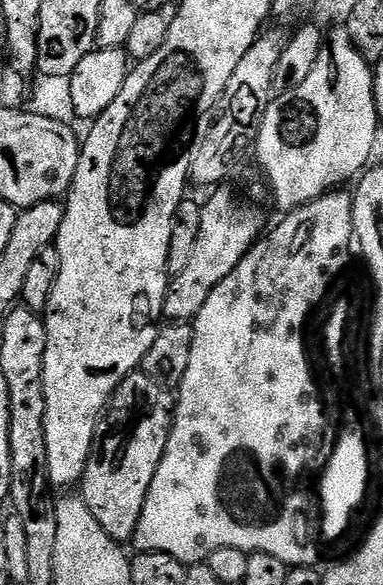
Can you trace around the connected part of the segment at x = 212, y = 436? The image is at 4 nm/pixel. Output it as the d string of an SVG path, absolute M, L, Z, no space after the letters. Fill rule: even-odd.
M335 189L321 195L319 199L312 200L311 203L306 203L302 207L296 207L293 211L283 214L281 216L282 220L274 228L271 226L259 238L258 242L251 247L250 252L240 261L240 265L236 265L236 269L232 269L232 273L228 273L228 277L224 277L224 281L220 281L220 285L216 285L216 289L212 289L212 293L208 293L208 301L204 301L204 309L200 309L200 313L192 321L194 329L192 357L188 361L188 373L184 373L182 382L176 391L174 424L170 430L170 440L164 449L164 457L160 461L160 469L156 469L156 477L152 477L152 485L148 489L148 497L144 501L144 509L140 513L140 521L136 525L136 533L132 540L132 547L135 547L133 549L135 552L159 551L165 555L171 555L172 558L180 561L183 565L202 565L205 564L206 558L212 553L216 553L216 549L235 547L247 553L259 551L260 553L268 553L272 557L280 557L280 561L284 561L291 568L314 565L314 539L310 535L312 520L314 519L314 507L310 507L310 495L306 495L306 483L297 483L296 476L298 471L302 471L302 466L305 465L306 459L310 459L310 455L314 455L314 447L318 447L318 435L322 435L322 415L318 412L318 399L314 399L314 387L310 387L310 375L306 375L306 363L302 363L302 342L298 340L298 327L302 327L302 315L306 315L306 311L310 311L310 303L314 303L314 299L318 299L318 295L322 295L322 287L326 287L326 282L330 280L330 275L334 275L334 271L338 271L338 267L342 267L343 261L348 261L352 257L350 246L353 248L356 243L354 233L354 201L349 194L345 195L344 192L345 190Z

